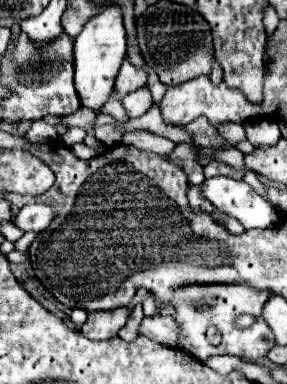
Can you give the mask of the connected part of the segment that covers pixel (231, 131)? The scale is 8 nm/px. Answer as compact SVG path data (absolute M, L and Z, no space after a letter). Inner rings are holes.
M220 124L218 132L226 140L226 144L230 144L230 146L234 146L240 140L246 140L246 134L244 134L242 124Z

